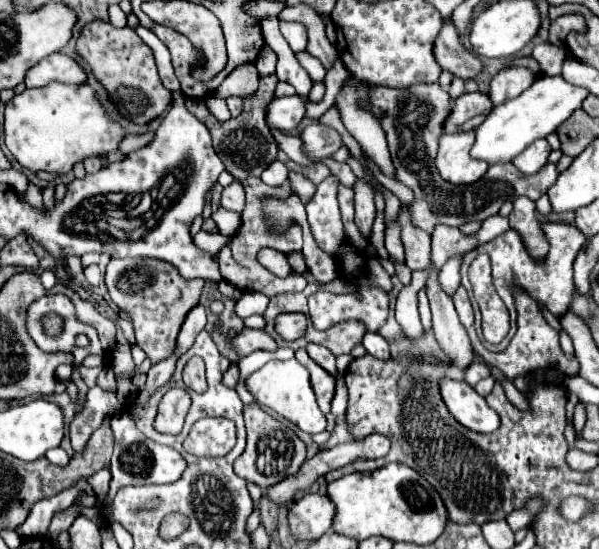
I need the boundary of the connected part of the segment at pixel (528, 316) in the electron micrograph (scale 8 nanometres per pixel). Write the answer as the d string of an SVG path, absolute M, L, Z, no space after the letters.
M459 285L459 289L453 293L453 303L455 305L457 313L459 313L459 319L465 321L465 329L470 339L470 343L473 349L491 365L499 367L503 371L503 375L507 375L511 381L519 375L525 375L533 369L545 369L545 367L551 367L551 369L557 369L561 371L563 375L577 375L579 373L579 361L575 355L567 355L561 351L559 347L559 335L557 331L545 321L545 317L541 315L539 307L537 307L537 301L533 301L531 297L525 297L525 293L521 293L521 289L513 287L513 299L517 303L517 333L513 335L511 343L507 345L505 351L499 351L499 353L493 353L489 349L483 347L483 343L478 338L475 325L473 325L473 307L469 305L469 299L467 299L467 291L463 285Z

